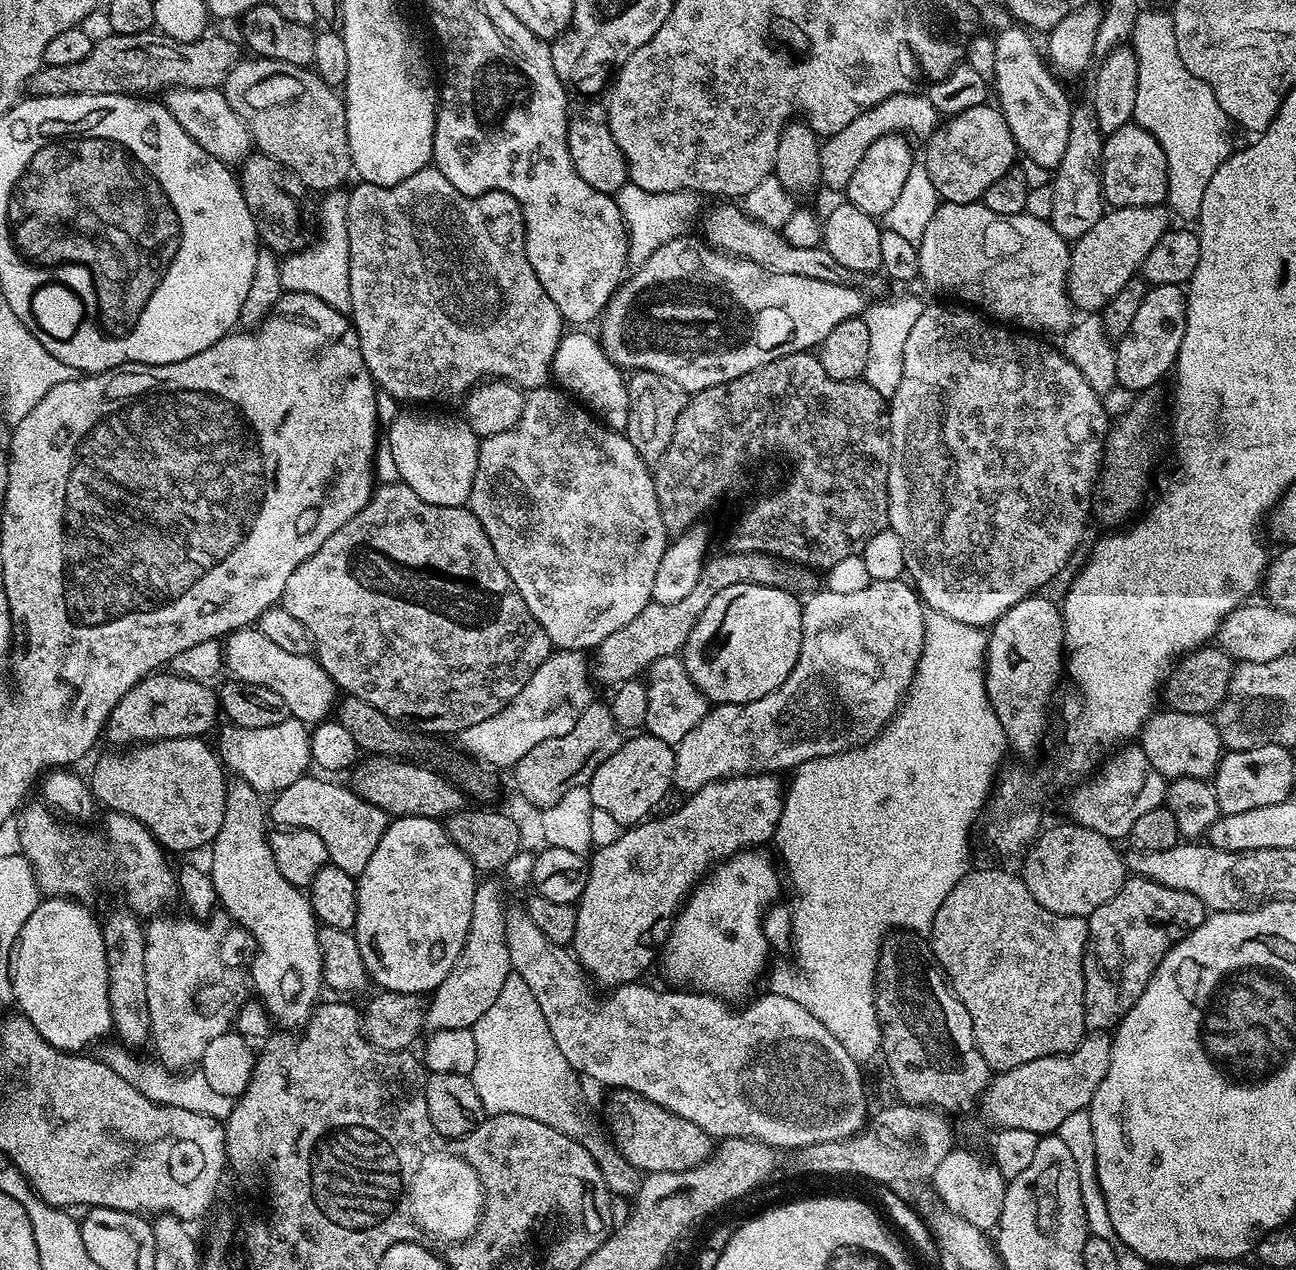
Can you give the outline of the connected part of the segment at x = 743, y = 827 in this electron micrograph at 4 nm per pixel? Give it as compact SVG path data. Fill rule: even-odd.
M757 772L715 780L691 793L681 808L657 820L648 818L625 827L617 840L602 845L600 849L597 847L591 853L586 890L582 890L575 905L576 925L570 948L580 961L580 967L597 985L600 983L604 990L615 990L623 984L637 983L643 977L640 975L655 960L657 963L658 953L672 932L676 914L684 907L692 889L721 860L728 860L740 852L759 849L767 840L769 843L775 837L778 818L782 818L786 791L780 779L779 775L771 772Z

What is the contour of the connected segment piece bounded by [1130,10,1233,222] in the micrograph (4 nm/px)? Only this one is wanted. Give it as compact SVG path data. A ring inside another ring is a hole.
M1141 11L1136 18L1130 37L1138 58L1138 98L1134 102L1134 120L1145 128L1162 146L1168 163L1168 198L1171 211L1181 216L1181 221L1192 222L1202 210L1202 198L1206 195L1206 186L1210 186L1210 178L1214 178L1214 170L1222 166L1222 162L1230 155L1233 147L1228 137L1230 121L1228 115L1218 106L1218 98L1206 82L1194 78L1186 66L1182 66L1182 58L1178 54L1178 38L1174 38L1174 22L1171 11Z

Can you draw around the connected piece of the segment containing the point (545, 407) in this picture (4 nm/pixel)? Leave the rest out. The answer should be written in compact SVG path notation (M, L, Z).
M559 387L531 389L524 397L522 418L518 418L516 425L510 430L502 430L502 434L485 436L480 440L478 470L474 470L474 486L470 490L467 507L471 508L478 522L482 522L482 530L486 530L490 546L494 546L494 554L498 554L506 574L510 574L518 594L522 594L530 614L534 614L538 626L546 630L550 642L557 649L580 652L595 650L602 641L610 638L610 634L614 634L614 630L622 630L626 622L631 622L647 604L653 603L652 591L654 578L658 575L658 562L662 562L662 554L666 554L670 543L668 527L662 522L662 510L658 510L653 469L642 462L638 450L634 450L624 432L605 428L587 408L569 398Z

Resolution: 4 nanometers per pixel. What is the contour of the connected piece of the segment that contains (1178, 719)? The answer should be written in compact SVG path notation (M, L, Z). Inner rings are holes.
M1171 710L1157 711L1149 718L1139 734L1138 746L1146 754L1146 758L1150 758L1150 766L1154 766L1154 770L1158 770L1158 774L1169 781L1182 778L1208 780L1215 777L1222 755L1220 735L1208 716Z

